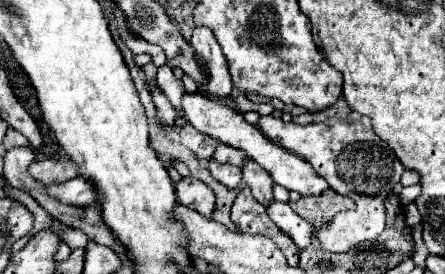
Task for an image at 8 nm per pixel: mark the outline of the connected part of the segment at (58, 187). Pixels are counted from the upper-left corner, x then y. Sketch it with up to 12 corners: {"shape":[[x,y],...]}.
{"shape":[[82,176],[48,186],[48,194],[68,204],[92,204],[96,192]]}

